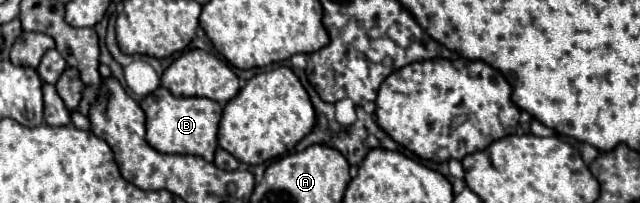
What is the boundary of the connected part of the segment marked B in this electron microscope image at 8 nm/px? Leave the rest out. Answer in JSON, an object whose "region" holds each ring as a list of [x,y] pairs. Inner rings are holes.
{"region":[[[160,87],[142,101],[146,113],[146,141],[160,153],[170,155],[194,155],[206,161],[214,161],[218,147],[218,123],[222,119],[220,103],[204,97],[174,97],[168,89]]]}

